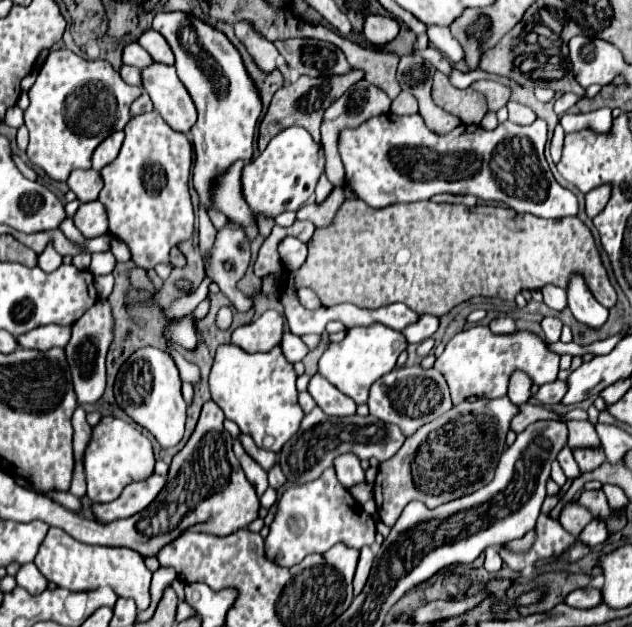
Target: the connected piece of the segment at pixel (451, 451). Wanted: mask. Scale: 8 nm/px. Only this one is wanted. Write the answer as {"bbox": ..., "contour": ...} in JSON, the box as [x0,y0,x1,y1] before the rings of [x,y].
{"bbox":[375,397,519,527],"contour":[[[507,397],[463,401],[453,405],[453,409],[449,409],[443,417],[419,427],[411,437],[405,439],[395,457],[379,463],[379,473],[375,479],[375,503],[379,519],[391,527],[401,515],[403,507],[413,499],[423,501],[433,509],[447,501],[469,495],[489,483],[505,449],[505,435],[515,413],[519,413],[519,407]]]}

